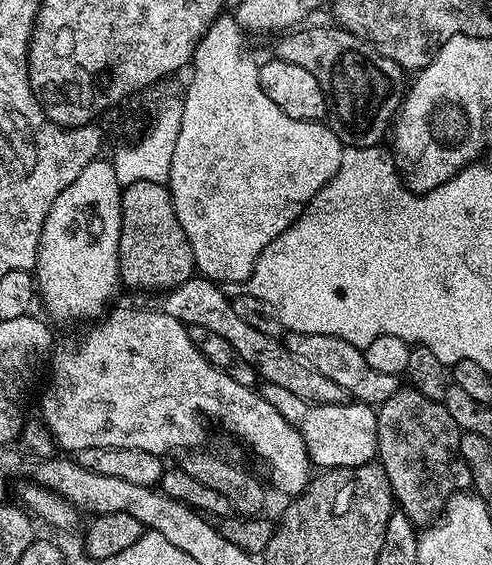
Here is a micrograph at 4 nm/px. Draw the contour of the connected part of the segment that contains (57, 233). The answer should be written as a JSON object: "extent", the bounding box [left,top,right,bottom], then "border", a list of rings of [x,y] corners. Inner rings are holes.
{"extent":[34,160,122,322],"border":[[[97,160],[86,164],[86,168],[82,168],[82,172],[78,172],[78,177],[74,179],[74,184],[66,184],[66,188],[62,188],[62,192],[58,192],[58,200],[54,200],[54,204],[50,204],[50,212],[46,216],[46,224],[42,228],[42,236],[38,244],[38,256],[34,267],[34,281],[38,287],[38,298],[44,306],[56,318],[61,318],[64,322],[80,322],[83,318],[92,318],[96,320],[101,317],[109,309],[108,301],[116,294],[116,289],[121,289],[120,281],[120,261],[118,260],[118,240],[120,239],[120,196],[122,187],[115,175],[115,168],[111,161]]]}

